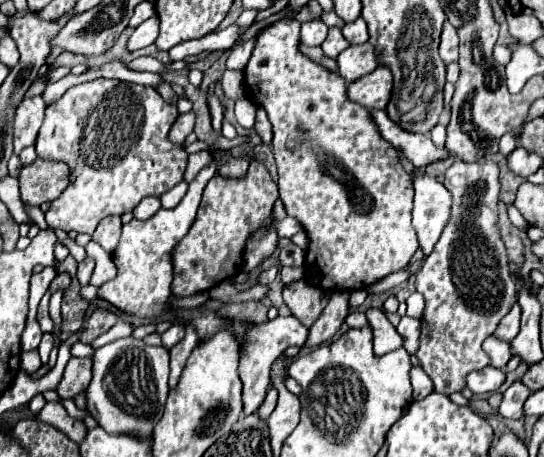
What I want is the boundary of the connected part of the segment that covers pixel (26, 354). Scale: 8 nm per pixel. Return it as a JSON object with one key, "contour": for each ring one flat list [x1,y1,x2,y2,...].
{"contour":[[38,350,24,351,20,355,20,369,33,374,43,366]]}

